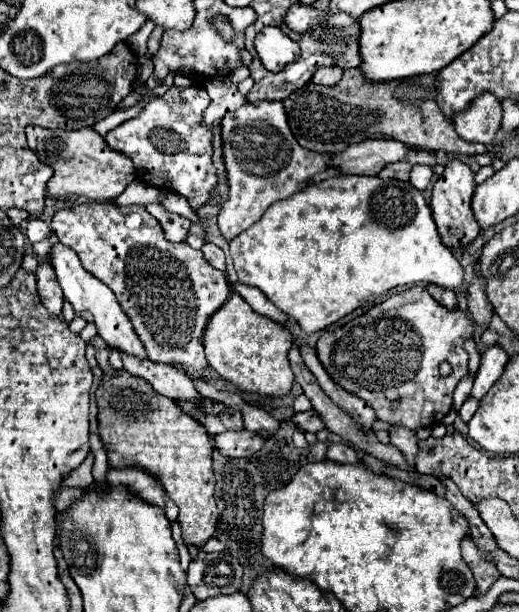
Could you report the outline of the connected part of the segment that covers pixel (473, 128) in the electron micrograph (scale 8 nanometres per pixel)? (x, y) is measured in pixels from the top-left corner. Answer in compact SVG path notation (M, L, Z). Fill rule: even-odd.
M492 93L476 97L468 111L456 113L452 117L456 133L464 141L484 145L492 145L496 141L498 135L496 129L500 129L500 119L502 119L502 107Z

